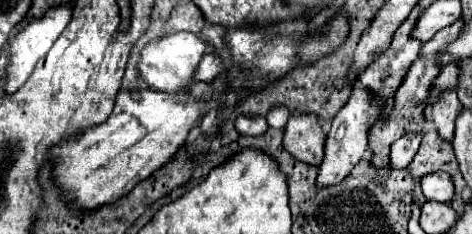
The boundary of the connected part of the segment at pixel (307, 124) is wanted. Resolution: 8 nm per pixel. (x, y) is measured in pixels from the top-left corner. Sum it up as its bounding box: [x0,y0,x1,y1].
[284,113,326,165]

